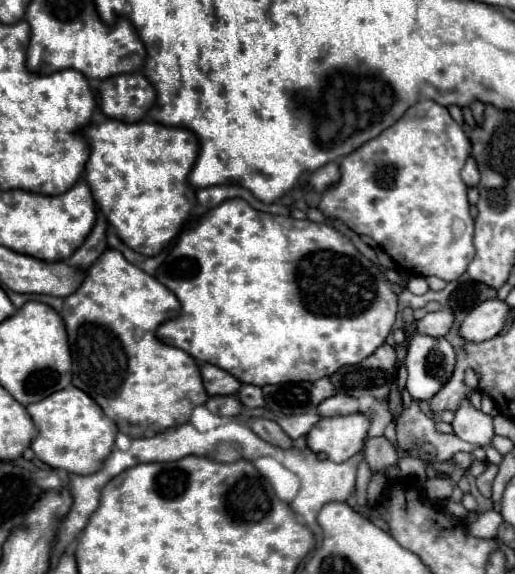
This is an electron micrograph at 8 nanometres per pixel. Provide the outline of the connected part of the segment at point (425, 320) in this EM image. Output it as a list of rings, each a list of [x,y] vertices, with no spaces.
[[[429,312],[421,320],[417,320],[415,332],[439,338],[439,336],[445,336],[449,332],[451,324],[453,324],[451,312]]]

